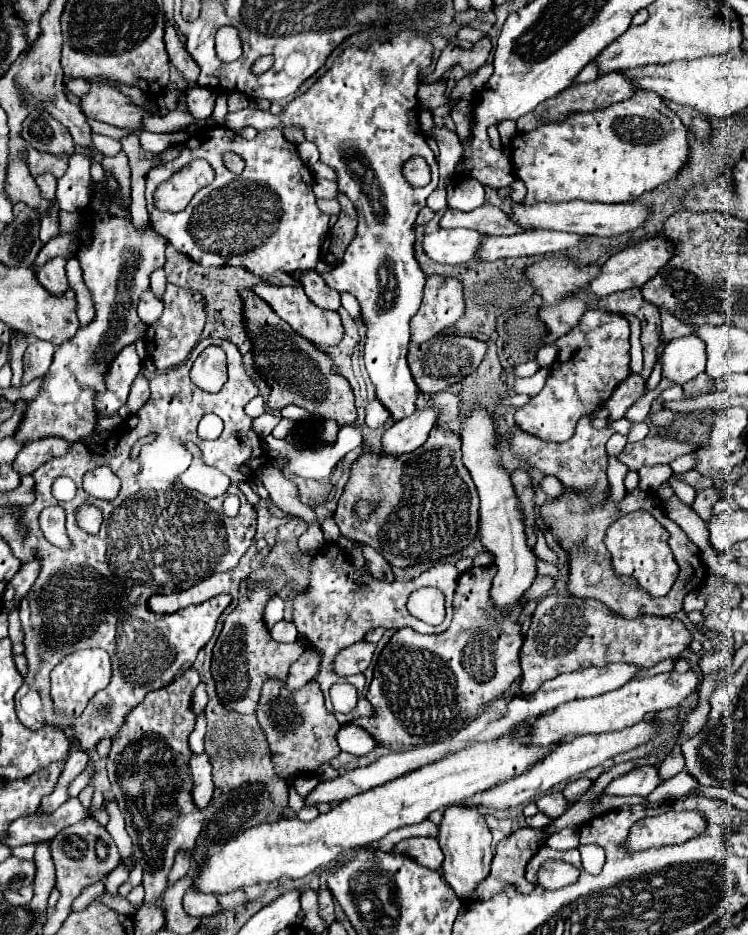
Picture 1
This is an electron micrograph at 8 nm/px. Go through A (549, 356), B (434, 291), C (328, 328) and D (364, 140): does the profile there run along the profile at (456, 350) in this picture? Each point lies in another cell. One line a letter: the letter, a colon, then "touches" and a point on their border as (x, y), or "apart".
A: apart
B: touches (426, 340)
C: apart
D: touches (409, 368)

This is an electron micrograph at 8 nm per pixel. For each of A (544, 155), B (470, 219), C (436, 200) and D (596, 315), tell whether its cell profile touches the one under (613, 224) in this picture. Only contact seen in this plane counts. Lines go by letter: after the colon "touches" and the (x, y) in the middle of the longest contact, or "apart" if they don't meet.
A: touches (580, 200)
B: touches (515, 222)
C: apart
D: apart

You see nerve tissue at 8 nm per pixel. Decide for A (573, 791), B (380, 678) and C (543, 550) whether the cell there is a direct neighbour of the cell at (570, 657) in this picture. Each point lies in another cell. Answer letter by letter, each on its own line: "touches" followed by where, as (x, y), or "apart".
A: apart
B: touches (518, 658)
C: apart

